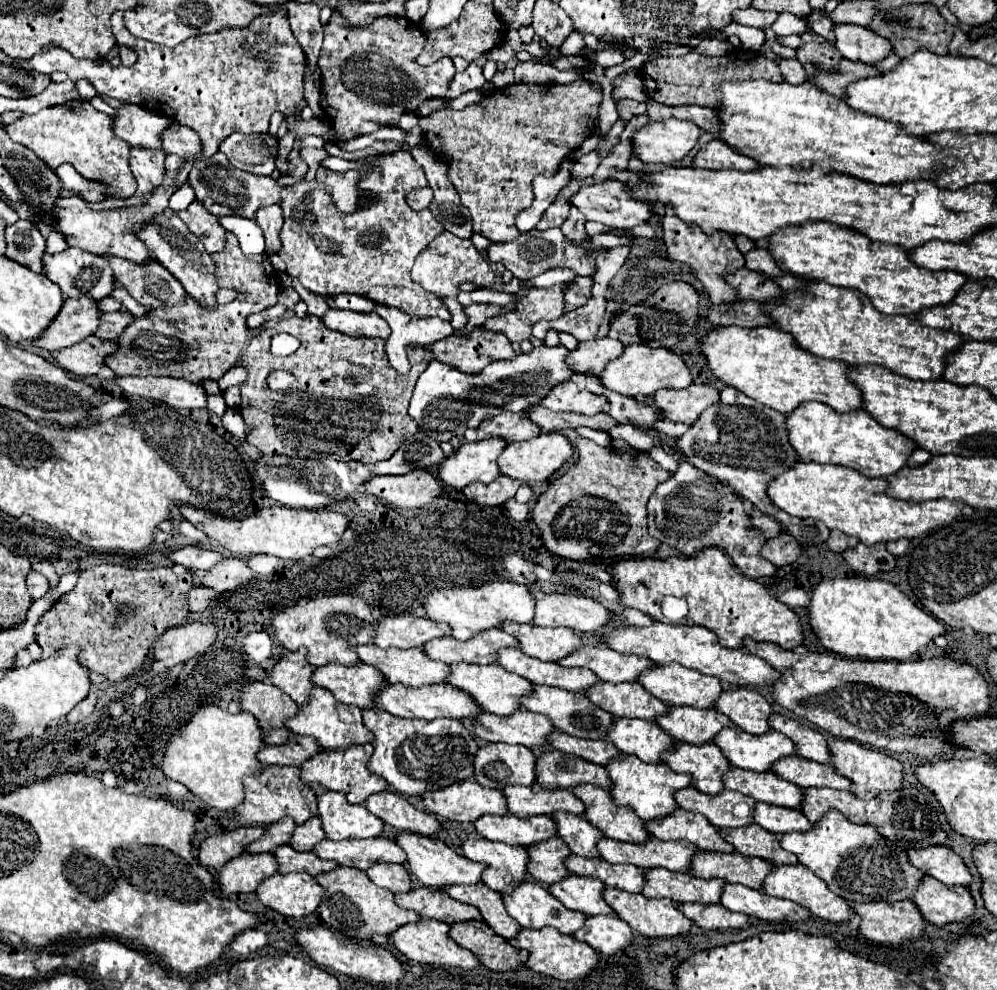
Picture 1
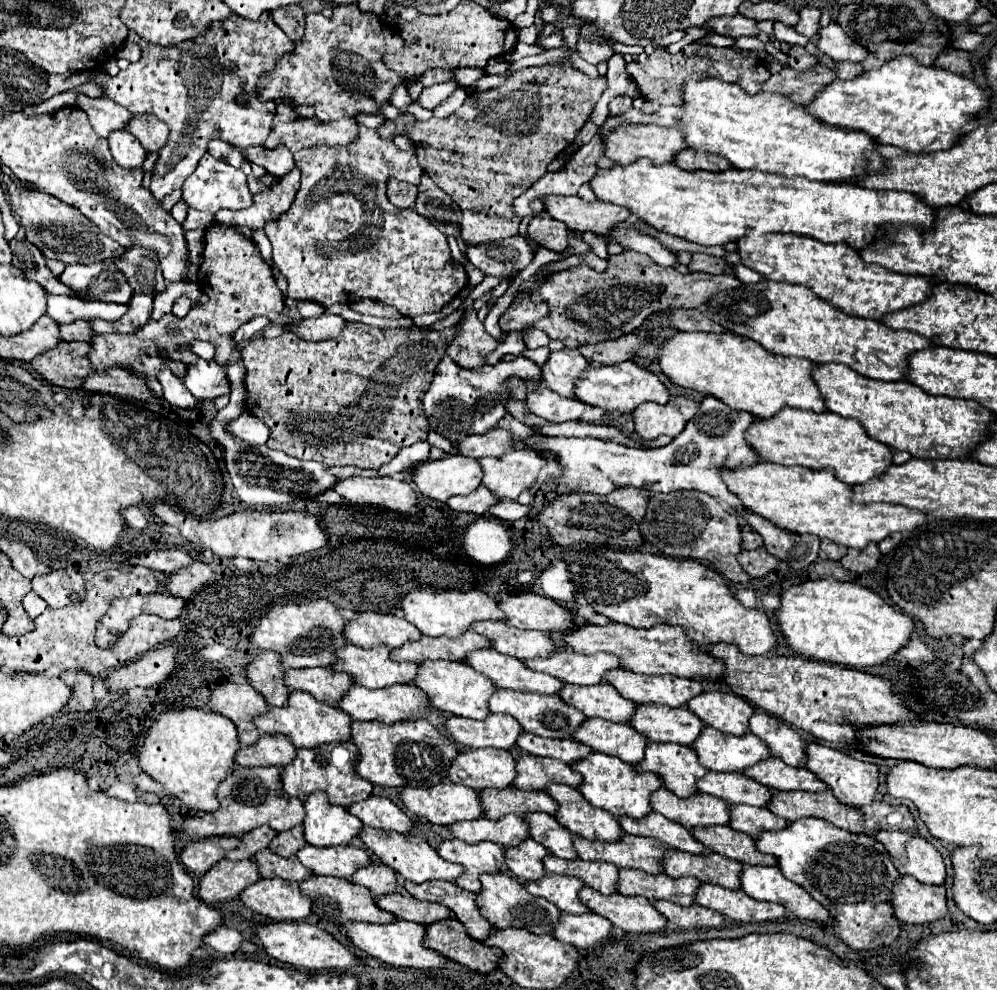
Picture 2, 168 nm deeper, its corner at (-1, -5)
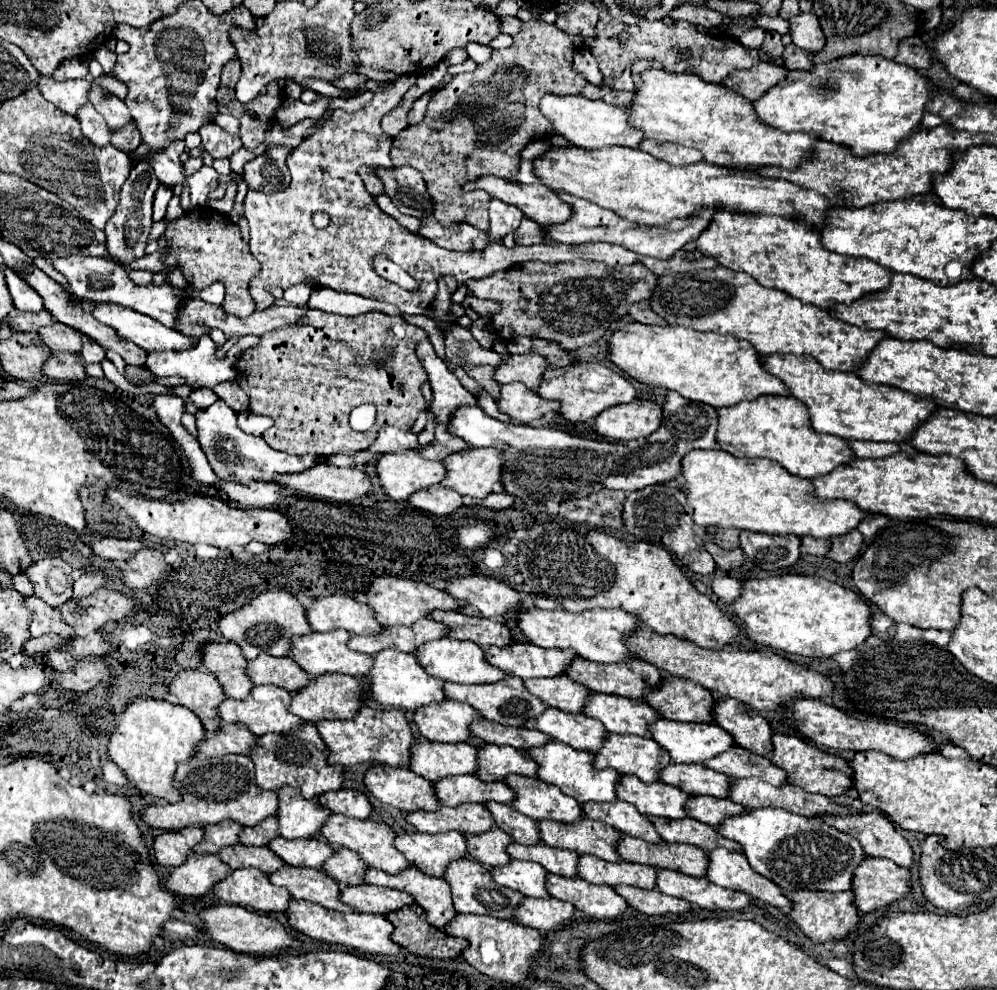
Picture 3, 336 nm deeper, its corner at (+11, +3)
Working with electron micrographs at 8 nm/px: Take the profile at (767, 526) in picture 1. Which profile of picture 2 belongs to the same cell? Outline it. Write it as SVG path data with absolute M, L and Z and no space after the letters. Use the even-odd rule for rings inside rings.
M746 522L740 526L740 530L742 530L742 550L756 550L764 544L760 540L760 534L754 532Z

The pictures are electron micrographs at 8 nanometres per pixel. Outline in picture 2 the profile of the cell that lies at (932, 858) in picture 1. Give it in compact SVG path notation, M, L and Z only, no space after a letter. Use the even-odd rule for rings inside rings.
M878 830L872 836L886 846L900 874L910 874L922 884L944 884L946 868L930 842L908 832Z

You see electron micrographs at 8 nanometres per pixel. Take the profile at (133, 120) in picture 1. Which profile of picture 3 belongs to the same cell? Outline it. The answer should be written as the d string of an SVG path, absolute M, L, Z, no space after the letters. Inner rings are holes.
M42 76L40 78L40 92L42 96L58 106L62 112L68 112L70 116L76 116L76 112L88 102L88 92L90 92L92 82L88 80L66 80L66 82L56 82L52 78Z

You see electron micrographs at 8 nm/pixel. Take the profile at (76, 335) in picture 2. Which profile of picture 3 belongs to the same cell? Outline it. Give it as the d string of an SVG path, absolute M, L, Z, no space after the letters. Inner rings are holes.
M14 310L10 316L14 316L14 320L8 320L12 324L12 328L16 330L26 330L26 332L38 332L40 328L54 324L54 316L48 310L42 310L38 314L30 314L30 312L18 312Z

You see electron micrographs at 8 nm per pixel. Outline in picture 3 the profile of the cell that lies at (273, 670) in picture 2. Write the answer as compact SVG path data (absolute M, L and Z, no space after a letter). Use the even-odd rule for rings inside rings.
M232 642L206 644L202 650L202 662L210 672L216 674L228 698L244 700L244 696L252 692L254 684L252 680L248 680L246 674L248 660L244 658L244 652L240 652L238 644Z

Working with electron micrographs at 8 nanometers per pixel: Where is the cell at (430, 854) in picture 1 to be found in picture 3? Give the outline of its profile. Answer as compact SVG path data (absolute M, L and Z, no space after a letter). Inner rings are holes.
M332 814L328 818L328 822L322 826L322 834L326 836L326 840L332 846L344 846L354 850L368 866L396 874L396 872L404 872L404 868L412 866L408 864L406 856L402 852L396 850L394 840L396 834L392 832L390 826L386 826L384 822L376 822L376 820L356 820L356 818L348 818L348 816L340 816L340 814Z

